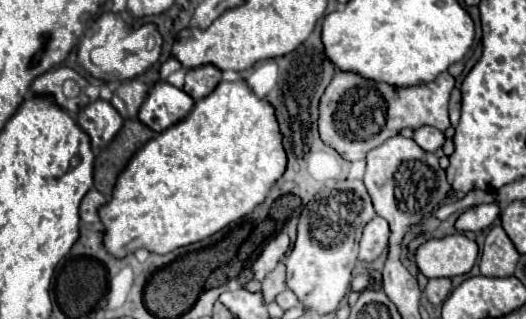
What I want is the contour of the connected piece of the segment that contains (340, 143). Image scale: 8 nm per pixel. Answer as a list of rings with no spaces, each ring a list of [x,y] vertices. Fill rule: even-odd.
[[[335,73],[319,101],[319,137],[325,145],[333,147],[343,159],[365,159],[367,151],[379,147],[389,137],[397,135],[403,127],[433,125],[445,131],[449,123],[447,103],[455,79],[441,73],[435,81],[411,87],[393,87],[387,83],[367,81],[357,73]]]

